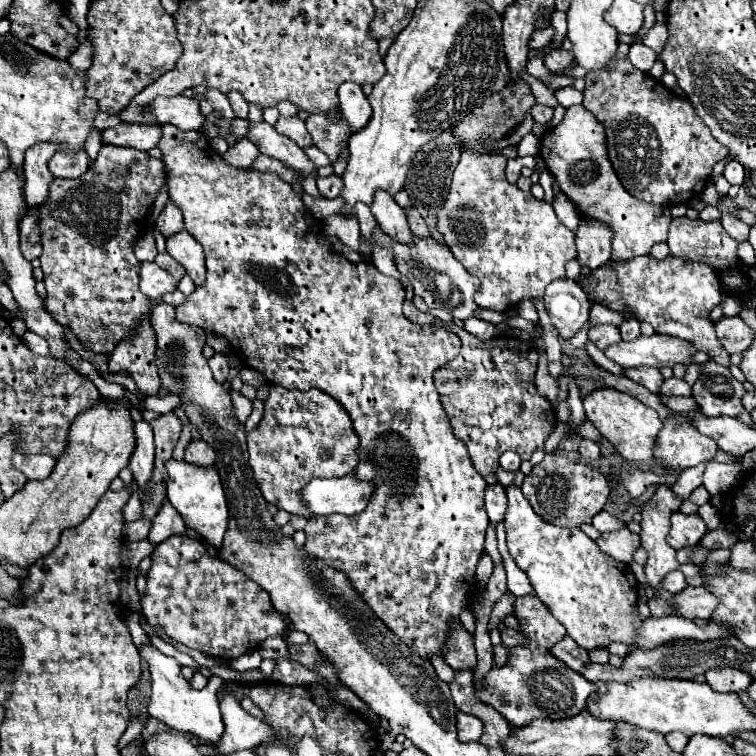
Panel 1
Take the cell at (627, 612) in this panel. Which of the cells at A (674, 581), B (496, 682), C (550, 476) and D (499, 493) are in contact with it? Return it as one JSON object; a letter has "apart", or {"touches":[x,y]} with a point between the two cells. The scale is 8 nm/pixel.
{"A":"apart","B":{"touches":[551,614]},"C":{"touches":[541,517]},"D":{"touches":[507,503]}}

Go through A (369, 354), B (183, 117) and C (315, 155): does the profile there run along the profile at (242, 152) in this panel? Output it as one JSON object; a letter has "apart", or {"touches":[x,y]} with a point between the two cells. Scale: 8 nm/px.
{"A":{"touches":[232,165]},"B":"apart","C":"apart"}

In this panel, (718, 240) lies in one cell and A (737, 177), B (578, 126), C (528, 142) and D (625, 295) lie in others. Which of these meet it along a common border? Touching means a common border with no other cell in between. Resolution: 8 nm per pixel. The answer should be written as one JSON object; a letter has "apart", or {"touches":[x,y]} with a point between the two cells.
{"A":"apart","B":{"touches":[668,229]},"C":"apart","D":{"touches":[703,263]}}

